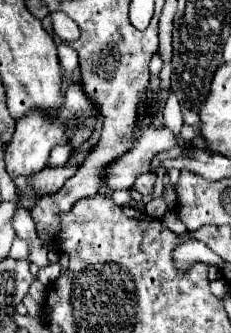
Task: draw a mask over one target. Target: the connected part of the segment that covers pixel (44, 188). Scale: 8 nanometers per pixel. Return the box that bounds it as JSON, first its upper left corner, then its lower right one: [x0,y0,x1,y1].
[34,134,96,196]

